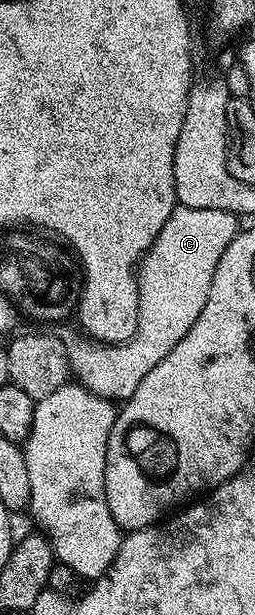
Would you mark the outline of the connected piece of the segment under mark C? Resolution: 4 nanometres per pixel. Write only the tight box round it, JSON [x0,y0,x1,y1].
[66,205,239,400]

